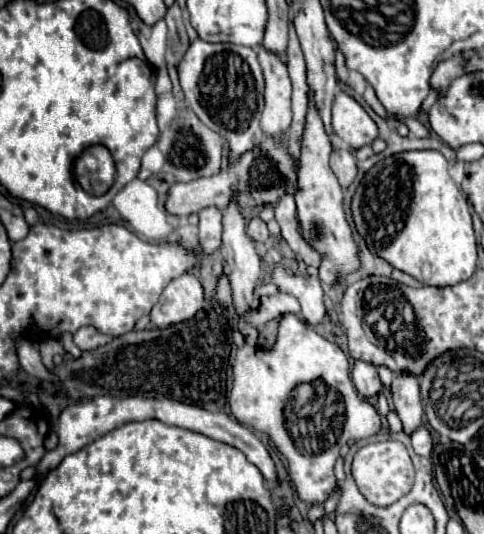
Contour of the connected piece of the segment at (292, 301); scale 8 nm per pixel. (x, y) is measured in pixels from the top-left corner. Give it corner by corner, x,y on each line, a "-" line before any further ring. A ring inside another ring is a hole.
279,292
273,297
261,297
259,311
249,311
247,319
251,321
251,325
261,327
271,319
279,319
282,314
295,313
295,315
299,315
300,311
297,299
289,294

